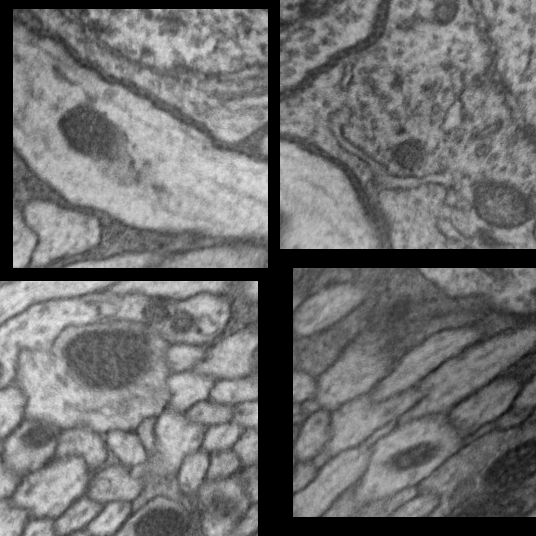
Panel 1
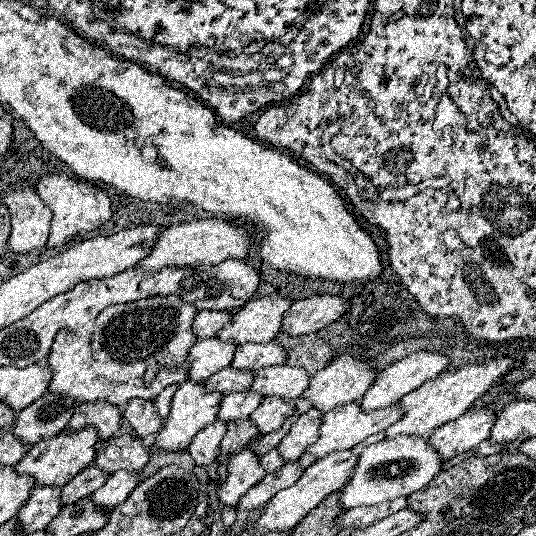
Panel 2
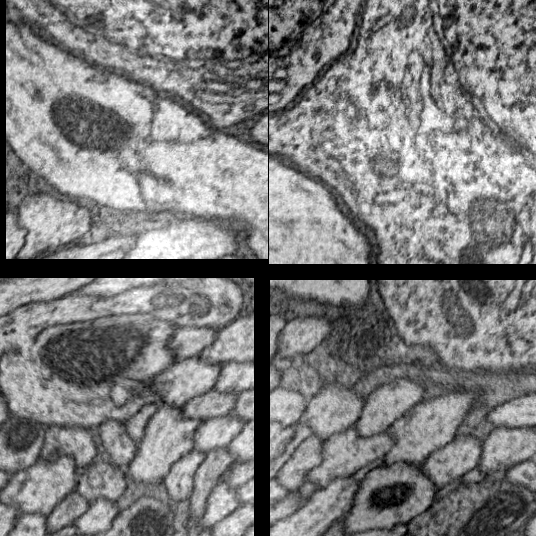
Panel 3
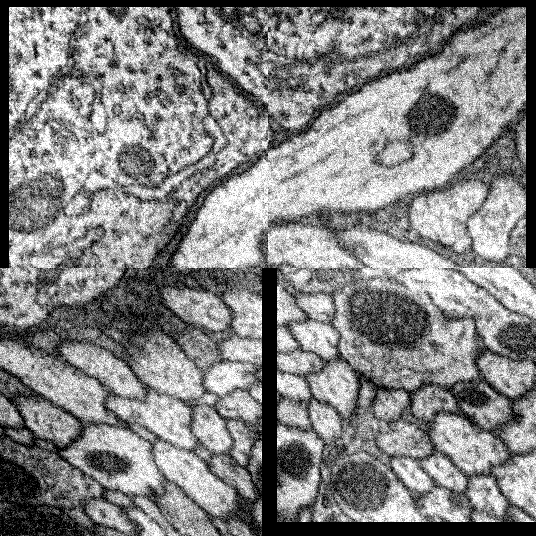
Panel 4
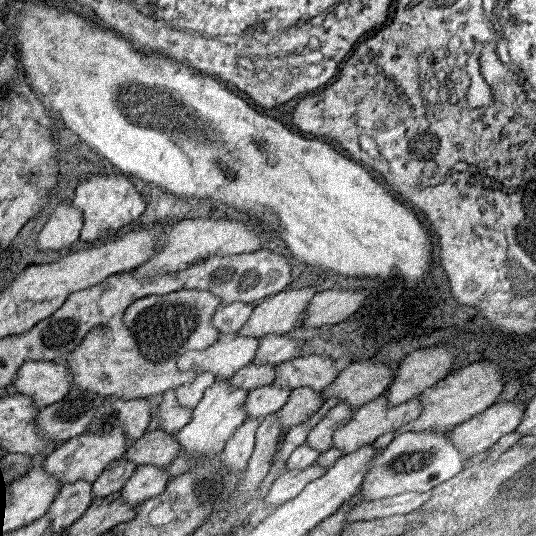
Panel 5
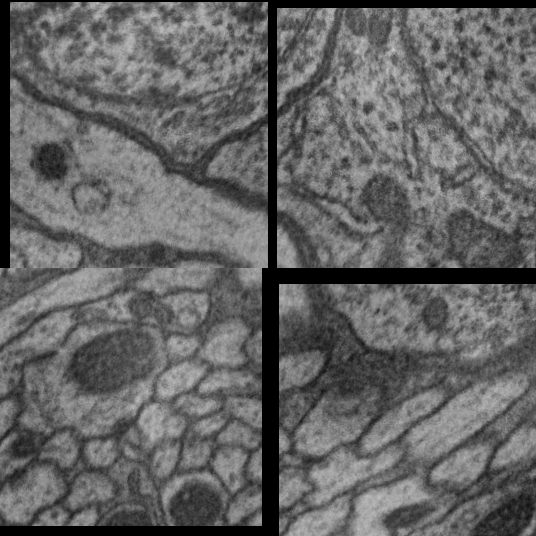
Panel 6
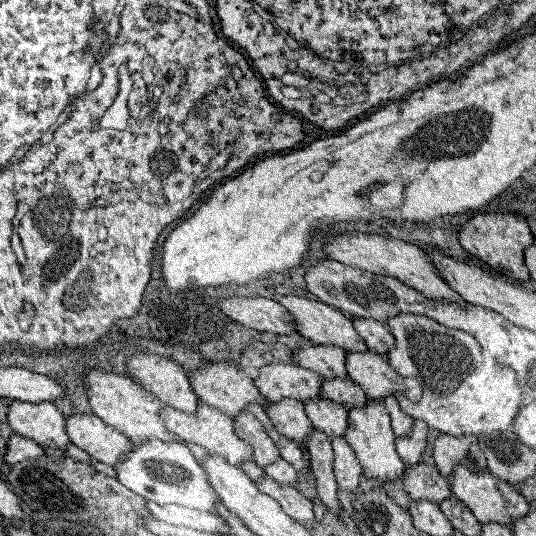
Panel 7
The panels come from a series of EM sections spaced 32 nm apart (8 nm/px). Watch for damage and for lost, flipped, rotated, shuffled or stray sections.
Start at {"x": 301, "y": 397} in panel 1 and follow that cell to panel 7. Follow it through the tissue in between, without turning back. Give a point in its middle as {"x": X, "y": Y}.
{"x": 275, "y": 382}

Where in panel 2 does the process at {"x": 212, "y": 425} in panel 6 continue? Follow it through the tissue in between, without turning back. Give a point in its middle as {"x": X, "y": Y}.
{"x": 236, "y": 406}

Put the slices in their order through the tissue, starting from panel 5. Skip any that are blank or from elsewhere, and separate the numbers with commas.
5, 7, 3, 2, 1, 4, 6

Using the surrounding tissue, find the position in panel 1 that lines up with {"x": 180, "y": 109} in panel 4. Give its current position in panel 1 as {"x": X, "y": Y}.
{"x": 374, "y": 102}

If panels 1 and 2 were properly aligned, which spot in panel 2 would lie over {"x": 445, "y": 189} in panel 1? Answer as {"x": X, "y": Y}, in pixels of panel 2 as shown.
{"x": 447, "y": 193}

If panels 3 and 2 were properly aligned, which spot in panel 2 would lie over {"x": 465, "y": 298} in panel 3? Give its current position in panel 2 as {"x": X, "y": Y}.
{"x": 489, "y": 271}

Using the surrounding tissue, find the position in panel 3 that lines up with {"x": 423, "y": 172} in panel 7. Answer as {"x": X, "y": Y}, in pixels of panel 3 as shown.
{"x": 124, "y": 165}

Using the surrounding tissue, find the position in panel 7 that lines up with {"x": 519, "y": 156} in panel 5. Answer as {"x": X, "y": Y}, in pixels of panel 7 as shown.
{"x": 72, "y": 175}

